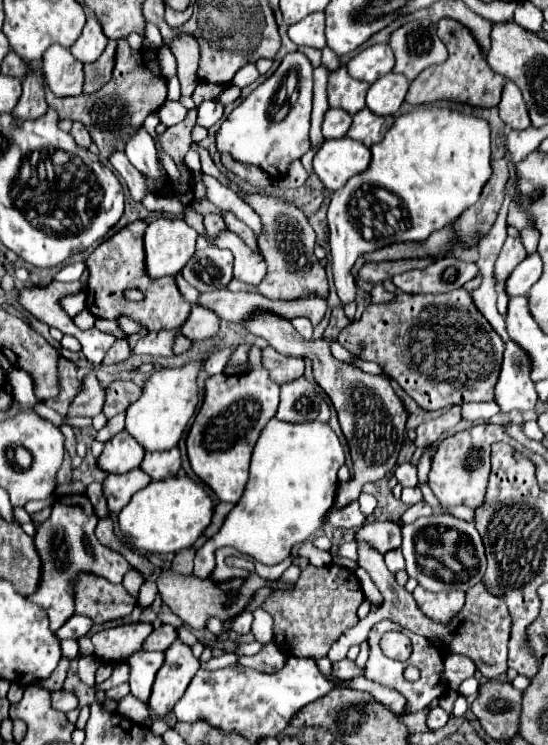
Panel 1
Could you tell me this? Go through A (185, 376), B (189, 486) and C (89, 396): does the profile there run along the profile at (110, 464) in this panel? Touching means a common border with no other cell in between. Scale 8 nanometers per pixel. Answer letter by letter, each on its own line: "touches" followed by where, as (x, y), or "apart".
A: touches (135, 439)
B: apart
C: apart

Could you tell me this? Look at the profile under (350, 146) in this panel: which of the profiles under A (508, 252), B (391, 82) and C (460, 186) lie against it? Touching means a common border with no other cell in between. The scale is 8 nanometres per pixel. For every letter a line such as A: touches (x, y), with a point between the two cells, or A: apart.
A: apart
B: apart
C: touches (356, 173)

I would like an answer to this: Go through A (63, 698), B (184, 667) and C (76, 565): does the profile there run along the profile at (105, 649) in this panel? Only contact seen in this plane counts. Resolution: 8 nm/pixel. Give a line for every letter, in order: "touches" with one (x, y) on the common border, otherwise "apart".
A: apart
B: apart
C: apart

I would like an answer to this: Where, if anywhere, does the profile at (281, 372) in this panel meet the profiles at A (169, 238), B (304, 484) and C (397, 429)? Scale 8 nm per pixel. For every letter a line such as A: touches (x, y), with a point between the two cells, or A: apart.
A: apart
B: apart
C: touches (285, 354)

